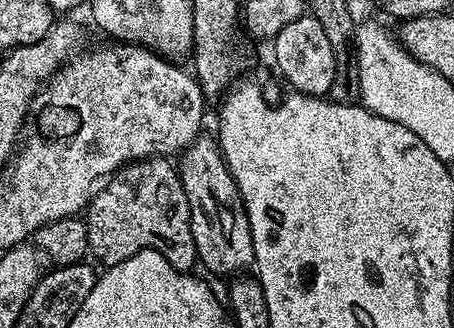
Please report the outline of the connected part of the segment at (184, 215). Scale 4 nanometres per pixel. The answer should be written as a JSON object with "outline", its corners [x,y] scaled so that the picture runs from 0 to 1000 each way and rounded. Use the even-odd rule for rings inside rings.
{"outline":[[[350,473],[291,491],[233,555],[227,601],[203,598],[187,640],[192,753],[198,780],[220,796],[220,811],[256,808],[315,759],[344,759],[372,790],[383,820],[432,817],[416,607],[407,607],[392,512],[368,491],[374,488]]]}

